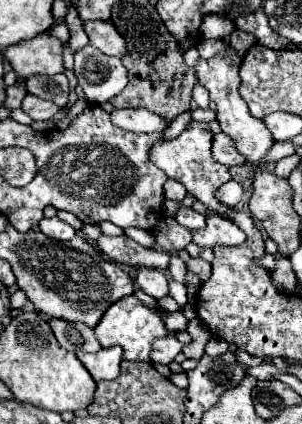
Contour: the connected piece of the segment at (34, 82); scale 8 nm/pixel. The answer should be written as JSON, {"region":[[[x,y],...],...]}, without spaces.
{"region":[[[62,73],[53,76],[38,75],[38,77],[30,77],[26,81],[26,87],[32,95],[48,99],[48,101],[56,103],[58,107],[64,107],[68,103],[66,95],[70,93],[70,89],[68,89],[68,79]]]}

